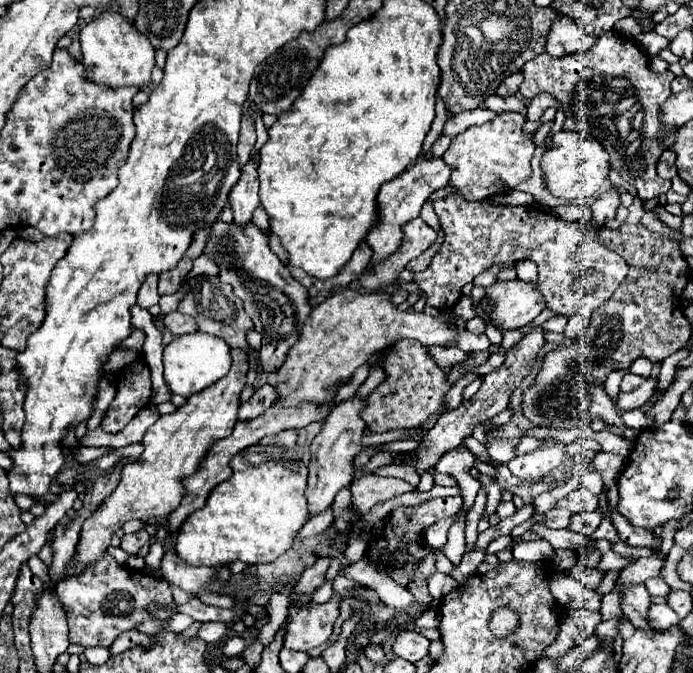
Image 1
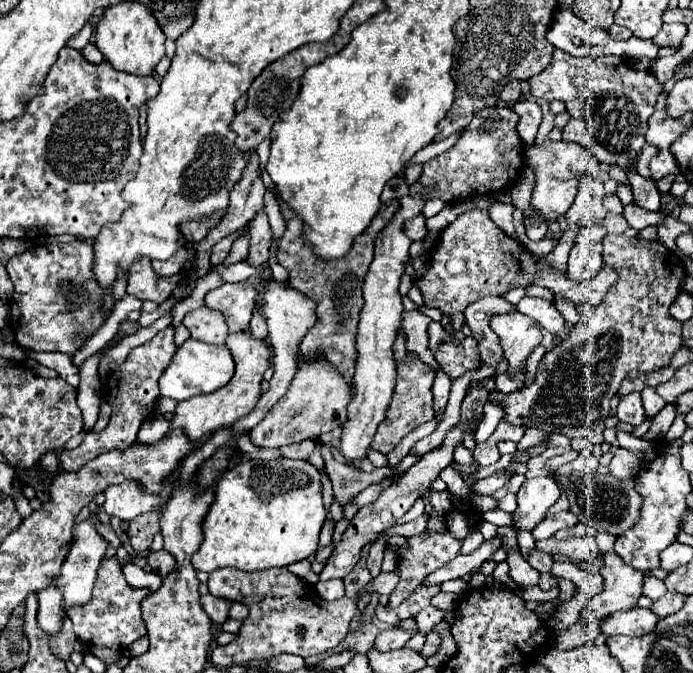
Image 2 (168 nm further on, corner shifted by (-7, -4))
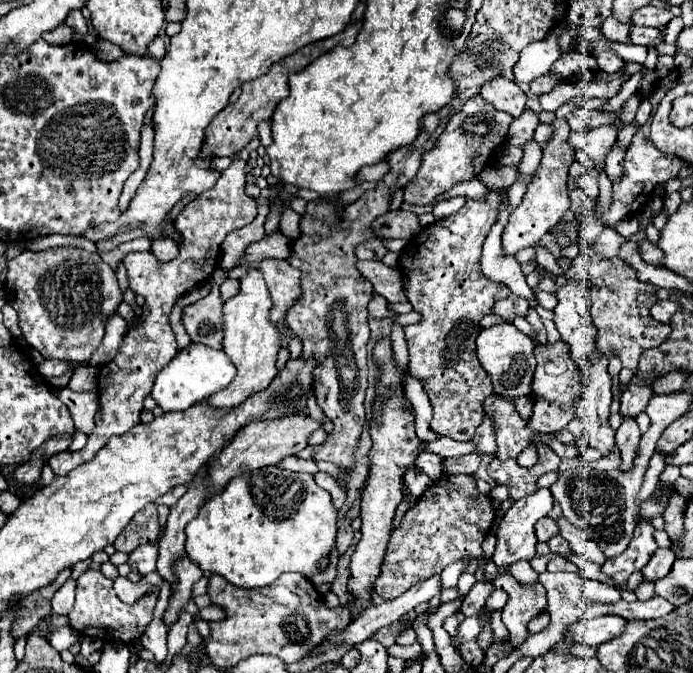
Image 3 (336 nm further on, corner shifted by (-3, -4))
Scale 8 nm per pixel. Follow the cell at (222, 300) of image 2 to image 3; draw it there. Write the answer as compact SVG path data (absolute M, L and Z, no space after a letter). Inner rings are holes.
M226 279L220 285L220 297L222 297L222 301L232 299L234 295L238 295L238 291L240 291L240 281L238 279Z

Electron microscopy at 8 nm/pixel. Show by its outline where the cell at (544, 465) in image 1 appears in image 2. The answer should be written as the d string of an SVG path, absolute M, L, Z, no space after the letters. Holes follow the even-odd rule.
M550 477L526 479L518 491L518 509L514 511L514 531L532 531L558 501L560 487Z

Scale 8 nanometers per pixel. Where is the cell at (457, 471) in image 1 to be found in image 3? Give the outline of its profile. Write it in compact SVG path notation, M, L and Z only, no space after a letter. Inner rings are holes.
M516 317L512 323L516 325L516 329L518 329L518 331L522 331L522 333L524 333L524 335L528 335L528 337L530 337L530 339L532 339L536 345L540 345L540 343L536 341L536 333L534 333L532 325L526 321L525 317Z

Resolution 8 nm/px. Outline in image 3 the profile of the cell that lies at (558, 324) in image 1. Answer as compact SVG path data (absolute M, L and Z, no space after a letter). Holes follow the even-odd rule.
M504 199L498 207L498 219L492 225L492 229L484 241L482 259L480 259L482 273L492 281L500 281L500 283L508 285L514 295L524 297L530 303L530 307L536 309L538 301L534 297L534 291L526 285L526 277L520 269L520 263L514 257L504 255L504 249L502 249L502 229L508 223L509 217L510 209L508 209L508 203Z

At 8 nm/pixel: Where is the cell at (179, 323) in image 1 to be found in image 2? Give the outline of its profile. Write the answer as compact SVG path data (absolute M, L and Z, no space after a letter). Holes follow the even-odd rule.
M200 307L186 313L184 325L190 329L192 339L202 341L202 343L224 345L224 339L228 335L228 325L224 323L224 315L208 307Z

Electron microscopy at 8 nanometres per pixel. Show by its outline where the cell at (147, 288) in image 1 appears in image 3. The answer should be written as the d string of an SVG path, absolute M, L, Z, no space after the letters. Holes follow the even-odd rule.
M164 239L164 241L152 241L152 255L160 261L160 263L168 263L178 255L178 243L172 239Z

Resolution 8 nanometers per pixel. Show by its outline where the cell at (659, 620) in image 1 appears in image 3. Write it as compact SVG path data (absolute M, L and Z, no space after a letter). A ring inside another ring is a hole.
M604 615L604 617L596 617L596 619L578 619L576 623L572 623L564 637L572 637L578 643L586 643L586 645L600 645L604 641L610 641L618 635L622 635L626 631L628 621L624 617L618 615Z

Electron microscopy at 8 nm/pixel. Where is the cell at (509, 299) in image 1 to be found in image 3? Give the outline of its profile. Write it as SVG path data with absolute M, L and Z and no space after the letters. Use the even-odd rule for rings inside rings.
M498 323L492 327L486 327L480 331L476 339L476 353L482 363L482 367L488 371L492 377L494 393L506 395L506 397L520 397L520 395L530 395L530 383L534 375L534 343L530 337L520 333L512 323Z

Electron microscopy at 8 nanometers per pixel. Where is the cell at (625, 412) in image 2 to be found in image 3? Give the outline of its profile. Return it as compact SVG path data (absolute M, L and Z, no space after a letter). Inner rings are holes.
M624 417L622 425L616 431L616 443L618 443L620 451L622 451L622 463L624 463L620 467L622 471L628 469L628 467L632 467L632 459L636 455L636 447L640 443L640 437L642 437L642 433L638 429L636 419L634 417Z

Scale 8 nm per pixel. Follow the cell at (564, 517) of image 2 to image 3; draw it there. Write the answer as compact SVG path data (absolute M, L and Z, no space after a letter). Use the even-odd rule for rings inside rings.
M544 517L544 519L540 519L538 523L536 523L536 537L538 537L538 541L548 541L550 537L554 537L554 535L558 535L558 523L554 523L554 519L550 519L550 517Z

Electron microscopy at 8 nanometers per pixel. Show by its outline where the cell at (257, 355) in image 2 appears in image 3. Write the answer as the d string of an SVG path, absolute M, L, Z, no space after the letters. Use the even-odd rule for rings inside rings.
M252 269L244 279L240 279L240 285L242 285L240 293L234 299L228 299L222 309L222 327L224 327L222 329L224 331L222 345L224 345L226 355L236 365L238 373L224 391L210 395L206 399L206 403L210 407L224 409L224 411L238 407L242 401L246 401L254 393L264 391L278 373L274 363L276 363L282 335L280 335L278 327L268 321L268 311L272 307L272 301L270 301L270 293L266 289L264 277L260 275L260 271Z

